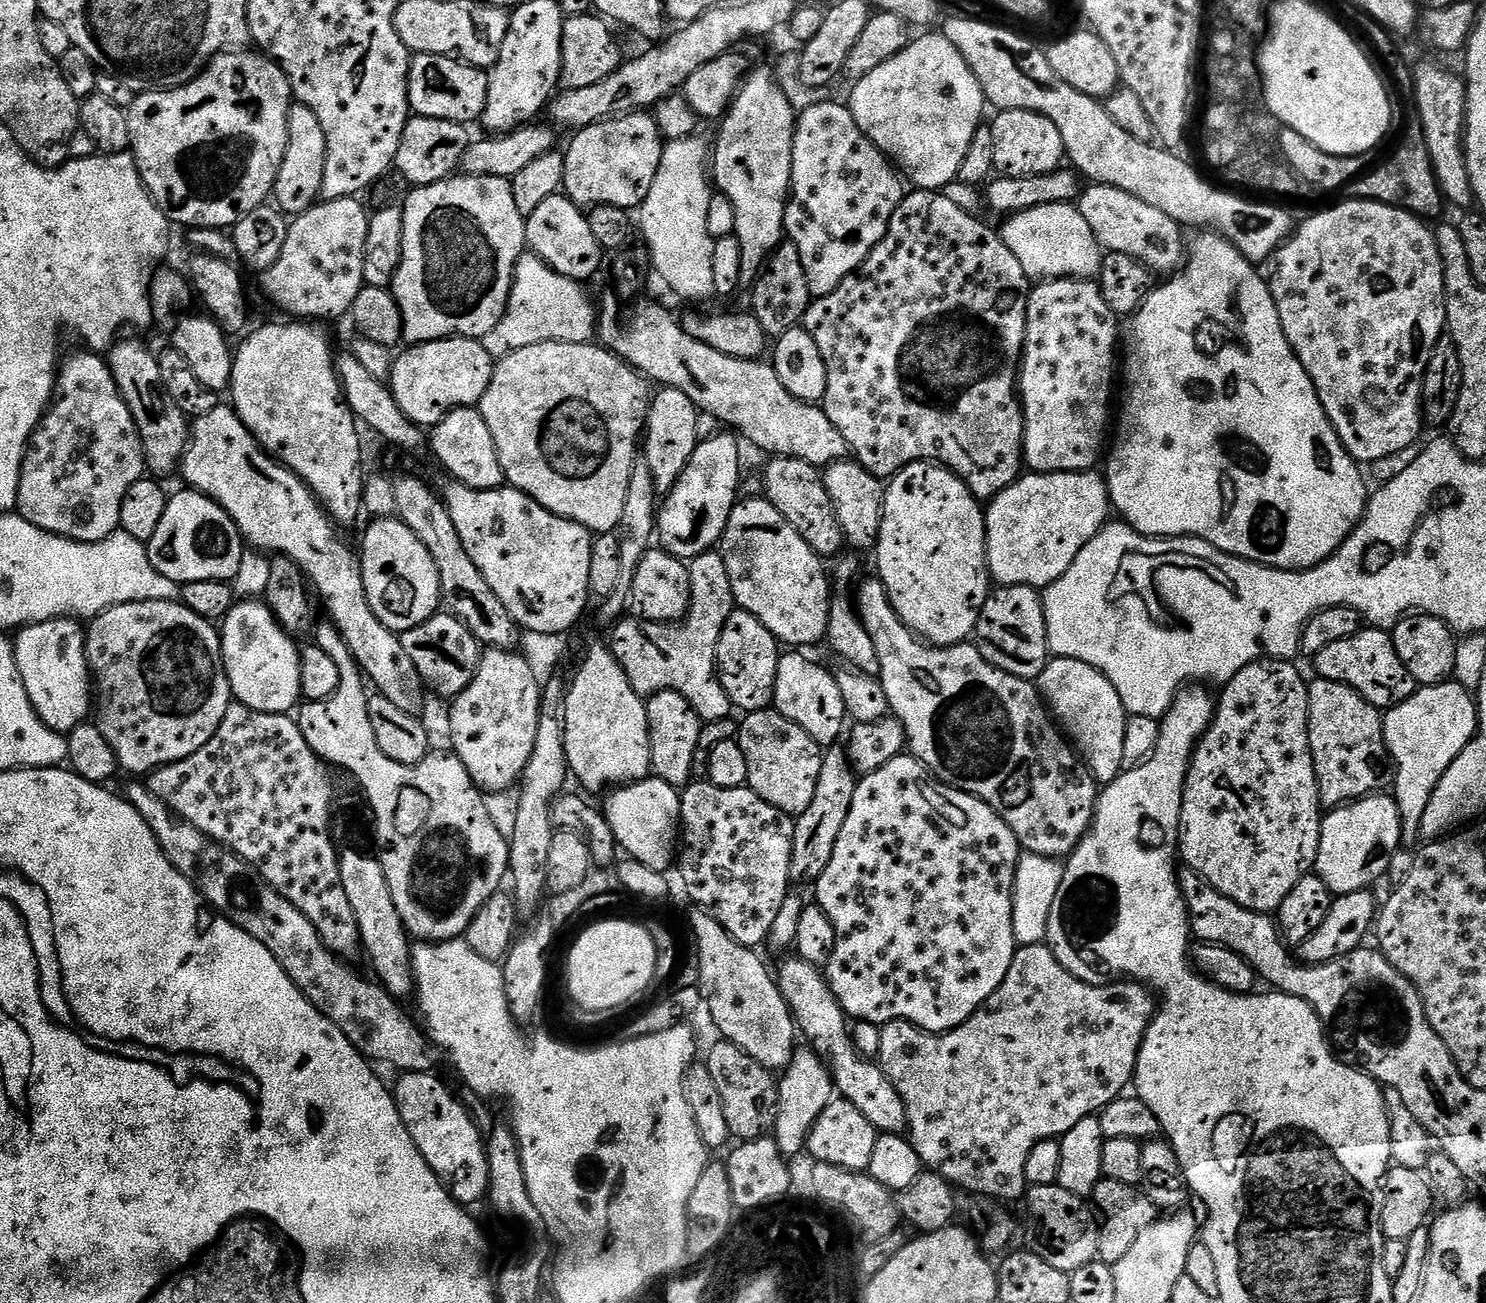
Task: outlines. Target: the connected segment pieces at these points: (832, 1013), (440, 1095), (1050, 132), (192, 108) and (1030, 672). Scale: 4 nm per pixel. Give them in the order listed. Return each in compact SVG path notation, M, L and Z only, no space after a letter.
M791 958L778 971L780 993L786 998L788 1007L796 1018L799 1031L815 1051L826 1057L826 1063L836 1083L836 1091L843 1099L850 1101L866 1117L866 1122L873 1124L880 1134L900 1134L908 1127L906 1106L886 1078L879 1063L865 1058L856 1051L849 1021L840 1008L838 998L830 990L825 973L810 966L810 962Z
M408 1070L397 1084L394 1084L394 1095L398 1114L402 1114L402 1122L406 1130L410 1130L410 1138L414 1138L414 1146L426 1158L430 1170L441 1180L444 1187L451 1192L452 1197L457 1202L465 1206L472 1206L479 1200L483 1201L488 1195L488 1179L490 1170L488 1169L488 1149L482 1129L476 1125L473 1113L468 1112L456 1101L456 1096L439 1080L436 1076L431 1076L428 1070Z
M1000 110L996 121L990 124L994 134L994 166L1000 176L1026 178L1038 174L1050 174L1065 163L1066 153L1058 126L1037 112L1026 110Z
M225 50L220 55L215 56L204 68L204 71L199 76L195 76L189 84L167 90L141 91L144 93L137 98L136 104L127 105L126 111L130 122L130 138L132 139L131 154L136 159L140 177L148 188L148 193L152 195L153 202L159 206L164 217L173 225L185 224L185 229L188 230L196 228L228 230L235 226L243 216L250 214L250 210L261 208L273 195L278 170L282 170L282 158L286 154L286 146L288 145L288 112L294 103L292 84L276 61L259 51L248 51Z
M1028 584L997 587L982 606L974 643L982 658L986 658L986 662L998 670L1006 670L1006 674L1023 680L1035 681L1050 659L1043 595Z

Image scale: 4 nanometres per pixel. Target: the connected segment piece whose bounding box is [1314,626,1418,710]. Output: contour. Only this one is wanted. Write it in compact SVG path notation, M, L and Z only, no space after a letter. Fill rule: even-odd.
M1368 626L1354 634L1354 638L1342 638L1342 642L1326 646L1326 650L1315 656L1314 664L1315 675L1319 679L1342 682L1355 692L1360 692L1366 702L1381 710L1406 702L1406 698L1413 696L1418 687L1410 670L1402 666L1402 658L1398 658L1398 650L1394 650L1391 635L1382 628Z

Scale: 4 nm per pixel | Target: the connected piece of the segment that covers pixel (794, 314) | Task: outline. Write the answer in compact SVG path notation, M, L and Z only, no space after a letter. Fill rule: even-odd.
M785 239L768 256L764 269L751 285L752 305L750 311L758 318L758 326L770 338L786 334L786 330L801 327L806 310L814 297L810 294L810 282L806 282L806 266L802 266L802 254L798 254L798 246Z

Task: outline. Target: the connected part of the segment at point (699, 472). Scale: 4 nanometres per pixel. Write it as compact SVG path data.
M720 430L701 439L700 443L696 445L694 454L690 454L690 462L686 466L686 470L682 470L682 478L678 478L678 482L672 491L663 497L658 508L656 532L659 547L663 548L665 552L677 556L679 560L691 562L701 556L703 552L711 552L719 545L720 539L724 537L726 522L730 518L732 508L738 503L736 491L740 488L739 443L741 444L741 441L731 431Z

